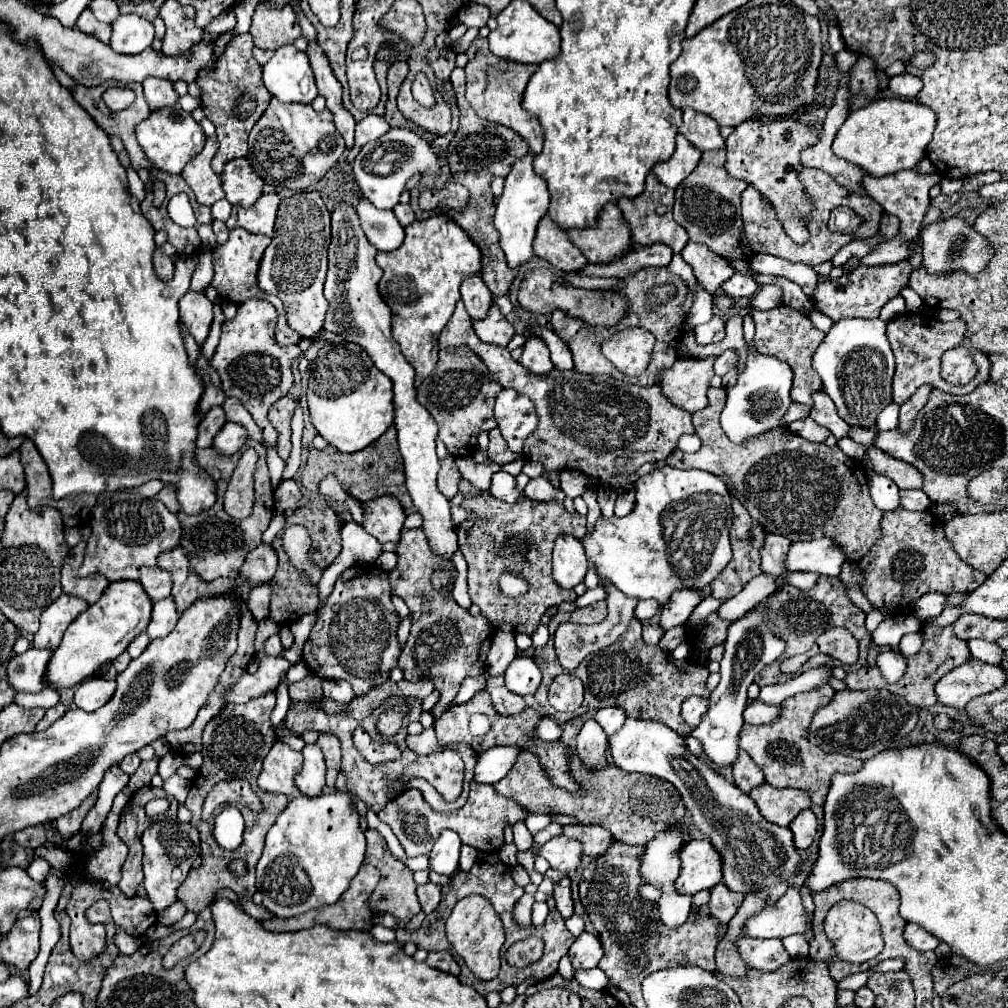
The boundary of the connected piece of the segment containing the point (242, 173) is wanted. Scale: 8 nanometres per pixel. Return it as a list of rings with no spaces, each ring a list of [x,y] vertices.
[[[232,159],[224,165],[220,175],[222,187],[226,191],[226,199],[232,205],[250,207],[262,195],[262,179],[254,173],[248,159]]]

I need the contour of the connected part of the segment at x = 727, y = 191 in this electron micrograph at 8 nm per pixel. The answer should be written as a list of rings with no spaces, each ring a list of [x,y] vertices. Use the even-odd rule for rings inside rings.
[[[706,151],[702,153],[702,159],[698,167],[682,181],[682,185],[676,187],[676,203],[674,203],[674,221],[682,225],[690,241],[708,245],[718,257],[724,261],[750,261],[752,249],[744,235],[744,223],[740,217],[740,197],[742,191],[746,191],[746,183],[740,179],[734,179],[726,173],[726,151]]]

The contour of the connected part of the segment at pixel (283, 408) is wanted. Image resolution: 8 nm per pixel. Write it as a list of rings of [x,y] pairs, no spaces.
[[[286,395],[280,401],[276,401],[270,407],[270,413],[268,413],[270,423],[278,431],[278,455],[282,459],[288,459],[290,457],[290,449],[292,449],[292,443],[290,443],[290,435],[292,435],[290,423],[292,423],[296,405],[298,405],[298,399],[292,397],[292,395]]]

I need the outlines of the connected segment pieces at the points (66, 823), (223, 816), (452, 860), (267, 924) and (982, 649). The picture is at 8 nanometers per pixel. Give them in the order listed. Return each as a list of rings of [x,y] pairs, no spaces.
[[[94,791],[78,809],[74,809],[74,811],[66,813],[64,817],[56,819],[56,829],[58,829],[58,833],[60,833],[64,839],[70,839],[74,833],[78,833],[82,819],[84,819],[86,813],[94,807],[94,803],[96,803],[96,791]]]
[[[226,807],[214,823],[214,837],[216,841],[232,851],[242,843],[242,831],[244,831],[244,819],[242,813],[236,807]]]
[[[446,829],[438,837],[438,841],[430,853],[432,869],[440,875],[454,875],[458,871],[460,845],[462,845],[462,841],[460,841],[458,833],[454,833],[452,829]]]
[[[362,865],[360,873],[350,881],[350,887],[346,889],[346,893],[334,903],[334,905],[326,905],[322,909],[314,909],[310,913],[302,913],[298,917],[290,917],[290,919],[280,919],[280,917],[274,917],[270,921],[262,921],[262,927],[266,931],[300,931],[300,929],[310,929],[312,925],[316,923],[322,923],[322,925],[328,925],[332,929],[338,929],[338,931],[348,931],[348,929],[358,929],[358,931],[370,931],[372,927],[372,911],[370,911],[370,897],[376,889],[380,881],[380,873],[374,865]]]
[[[970,639],[968,649],[972,651],[974,659],[980,659],[984,663],[1002,663],[1002,647],[998,643],[990,643],[984,639]]]

